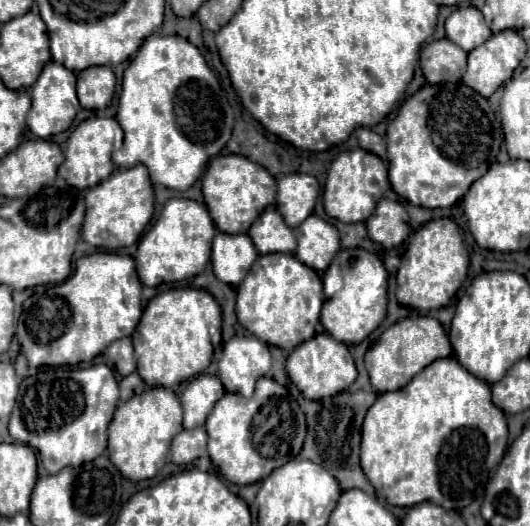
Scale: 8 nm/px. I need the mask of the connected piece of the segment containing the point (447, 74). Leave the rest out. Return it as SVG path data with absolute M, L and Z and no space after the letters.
M442 38L424 46L420 66L428 84L456 84L466 70L466 52L454 42Z

